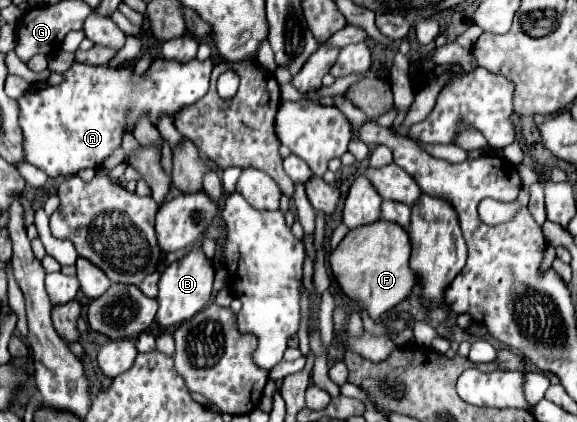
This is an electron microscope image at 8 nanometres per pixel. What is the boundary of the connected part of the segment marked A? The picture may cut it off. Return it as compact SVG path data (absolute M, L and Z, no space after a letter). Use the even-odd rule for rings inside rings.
M156 60L142 76L136 76L130 68L108 68L108 66L86 66L86 64L72 64L70 70L64 72L64 82L58 86L46 86L42 90L28 90L22 94L16 102L20 106L20 128L24 134L22 150L24 160L32 166L40 168L48 176L68 176L76 174L82 168L98 168L104 158L110 156L110 152L120 146L122 142L122 130L126 126L134 126L138 116L142 112L150 114L152 124L156 124L158 114L174 116L180 108L190 106L198 102L208 92L208 80L212 72L212 60L190 60L186 64L168 62L168 60ZM126 112L132 112L132 116L126 120Z

